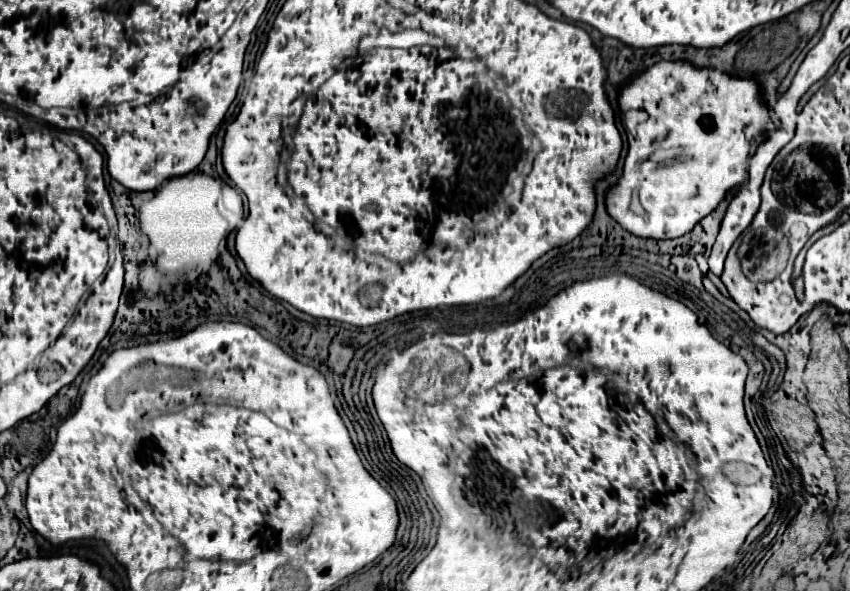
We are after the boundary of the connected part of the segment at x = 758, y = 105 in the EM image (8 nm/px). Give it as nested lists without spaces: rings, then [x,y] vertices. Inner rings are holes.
[[[660,60],[652,66],[648,66],[646,70],[630,76],[620,92],[618,92],[618,108],[620,108],[620,114],[624,118],[630,118],[628,114],[632,112],[638,112],[638,114],[646,114],[646,116],[640,116],[640,118],[646,118],[644,122],[638,122],[632,130],[626,130],[628,134],[628,154],[626,154],[626,160],[624,160],[624,170],[622,170],[622,176],[620,180],[606,190],[606,196],[604,196],[604,204],[606,204],[606,212],[612,220],[616,220],[626,232],[638,236],[638,238],[650,238],[650,240],[672,240],[672,238],[680,238],[688,232],[694,230],[696,224],[700,224],[708,214],[712,214],[718,204],[726,198],[728,190],[730,188],[736,188],[744,182],[746,178],[746,158],[748,158],[748,152],[750,152],[750,142],[752,138],[748,136],[746,128],[748,124],[762,124],[762,132],[768,128],[768,124],[772,124],[772,112],[768,108],[768,104],[760,98],[760,92],[756,90],[756,82],[752,78],[736,78],[736,76],[730,76],[726,72],[722,72],[720,68],[698,68],[694,64],[690,64],[688,60]],[[658,136],[668,136],[664,142],[658,142],[656,138]]]

